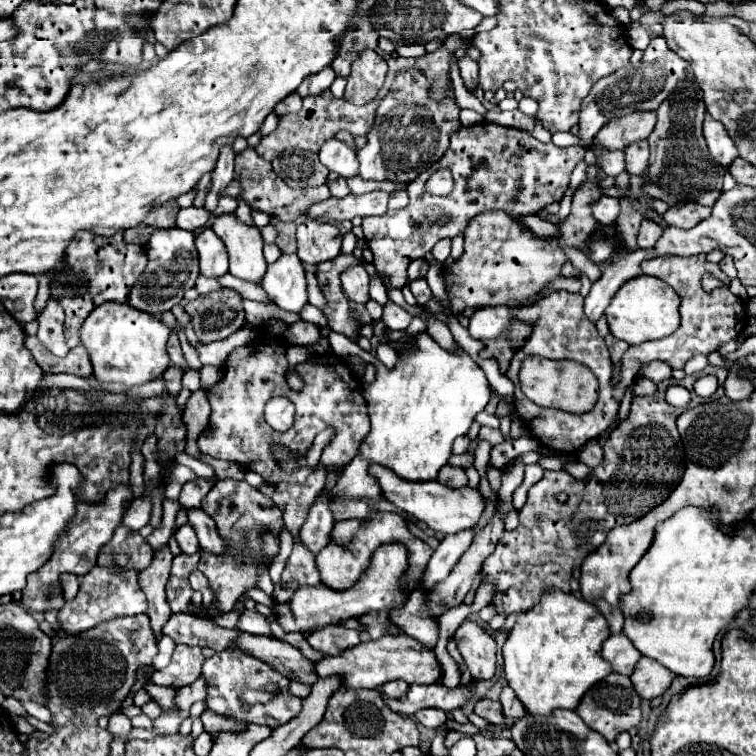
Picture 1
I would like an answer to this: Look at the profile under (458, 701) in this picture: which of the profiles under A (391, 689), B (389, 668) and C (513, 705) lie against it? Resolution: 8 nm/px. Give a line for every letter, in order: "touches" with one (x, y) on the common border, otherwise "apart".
A: touches (398, 697)
B: touches (425, 683)
C: apart

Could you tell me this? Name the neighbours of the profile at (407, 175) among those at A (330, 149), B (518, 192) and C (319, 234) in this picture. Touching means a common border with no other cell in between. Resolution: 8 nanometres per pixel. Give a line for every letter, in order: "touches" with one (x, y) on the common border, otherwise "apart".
A: touches (358, 162)
B: touches (440, 157)
C: apart

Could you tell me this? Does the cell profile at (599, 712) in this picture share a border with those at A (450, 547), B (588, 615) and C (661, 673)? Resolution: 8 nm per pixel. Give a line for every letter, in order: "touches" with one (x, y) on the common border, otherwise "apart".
A: apart
B: touches (590, 688)
C: touches (634, 688)

